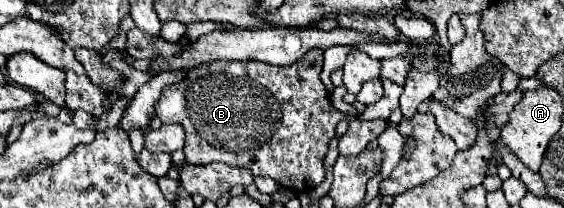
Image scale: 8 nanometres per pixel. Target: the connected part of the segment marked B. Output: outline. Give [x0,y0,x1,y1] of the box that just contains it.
[155,51,387,191]

